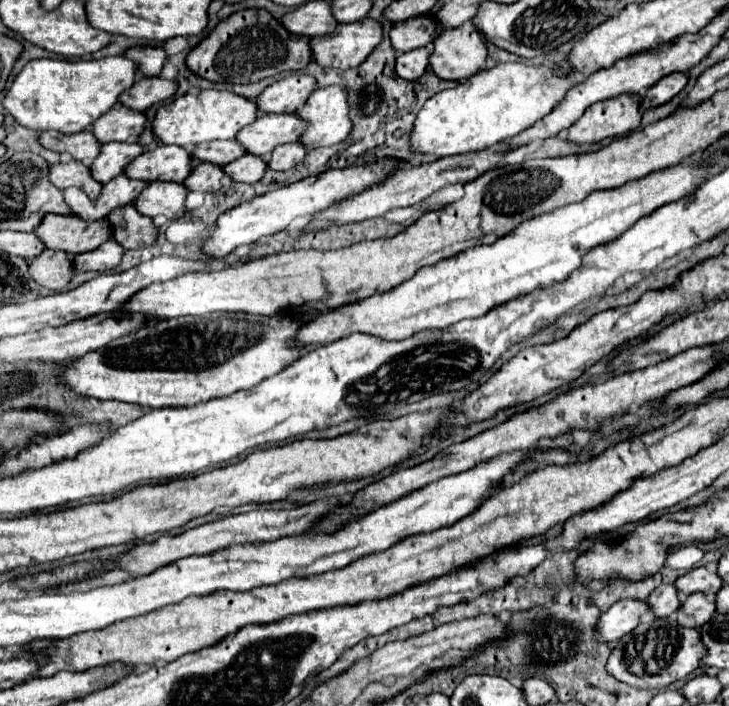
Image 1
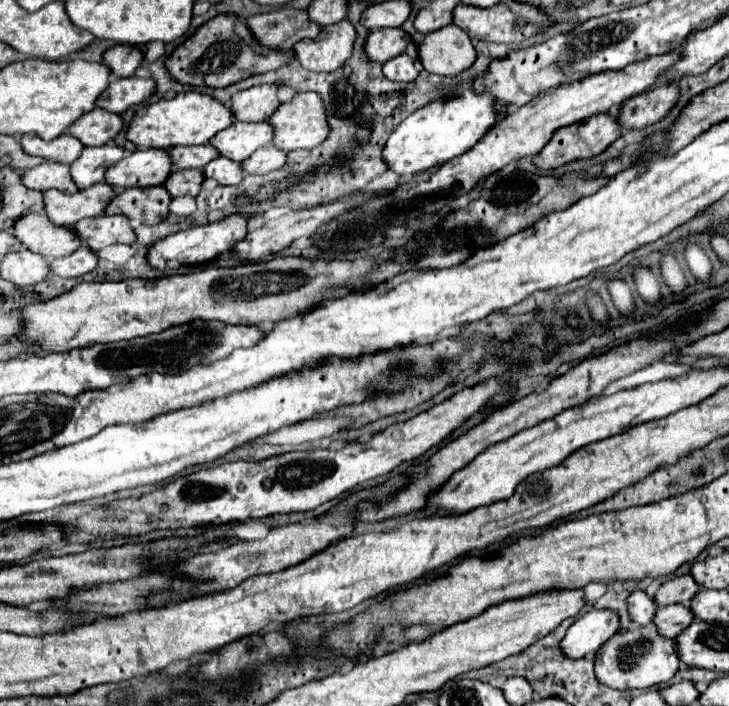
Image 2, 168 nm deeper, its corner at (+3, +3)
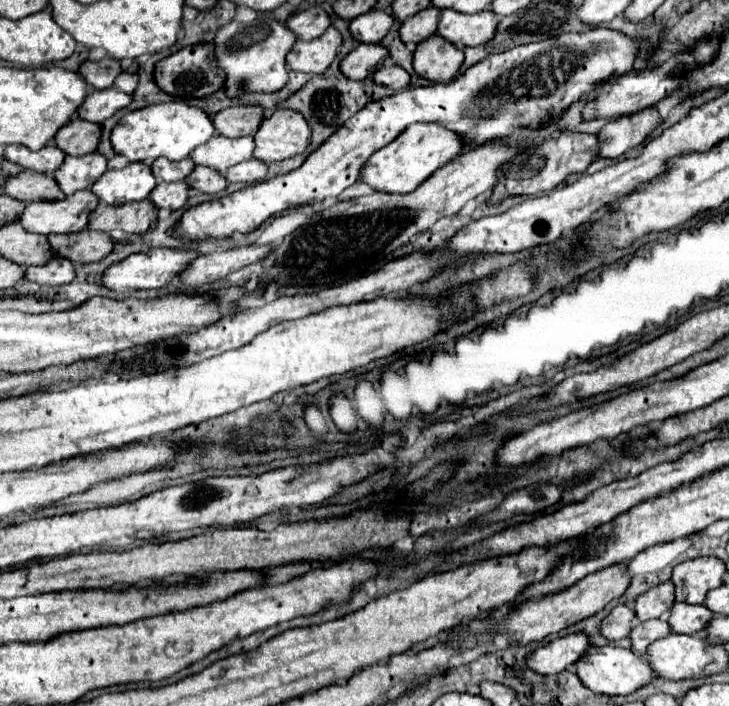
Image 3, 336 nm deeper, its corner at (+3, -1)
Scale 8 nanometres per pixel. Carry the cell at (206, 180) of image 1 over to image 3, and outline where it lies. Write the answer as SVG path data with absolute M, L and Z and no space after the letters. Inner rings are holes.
M170 182L170 184L158 184L148 200L156 208L166 208L166 210L180 210L186 200L188 200L188 186L186 182Z

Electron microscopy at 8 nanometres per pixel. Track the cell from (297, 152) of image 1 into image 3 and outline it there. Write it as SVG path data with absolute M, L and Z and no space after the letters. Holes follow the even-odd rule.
M250 158L246 162L240 162L236 166L232 166L228 172L226 172L226 180L228 182L240 182L240 184L254 184L254 182L260 182L264 180L268 172L268 166L264 162L256 162L256 158Z

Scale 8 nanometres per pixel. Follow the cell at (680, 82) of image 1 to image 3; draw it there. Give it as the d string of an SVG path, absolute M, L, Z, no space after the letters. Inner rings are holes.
M656 106L642 110L640 114L630 114L628 118L616 118L616 122L608 122L606 126L600 128L598 136L598 158L618 158L622 156L626 150L630 148L638 148L640 144L644 144L644 140L648 138L648 134L662 122Z

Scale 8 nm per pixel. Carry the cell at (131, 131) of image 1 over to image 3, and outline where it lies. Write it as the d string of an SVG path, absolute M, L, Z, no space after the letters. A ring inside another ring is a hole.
M80 118L70 120L68 126L62 126L54 136L54 144L68 156L84 156L94 152L98 140L100 140L100 126Z

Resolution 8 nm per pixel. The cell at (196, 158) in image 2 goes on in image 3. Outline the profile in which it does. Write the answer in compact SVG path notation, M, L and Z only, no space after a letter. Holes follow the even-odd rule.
M158 158L150 164L150 170L158 182L180 182L194 170L194 162L190 158L184 158L184 162L168 162L166 158Z

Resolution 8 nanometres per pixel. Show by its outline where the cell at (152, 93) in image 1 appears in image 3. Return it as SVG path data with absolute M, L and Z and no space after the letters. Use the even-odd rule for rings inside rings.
M106 88L106 90L94 90L84 100L84 106L78 108L76 116L94 124L102 124L106 118L116 114L118 110L126 108L132 102L130 94L118 90L118 88Z

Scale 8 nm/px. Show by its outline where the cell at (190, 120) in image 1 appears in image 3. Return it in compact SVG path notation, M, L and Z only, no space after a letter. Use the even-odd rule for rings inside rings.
M172 100L124 114L110 134L110 144L116 154L126 156L130 162L152 164L160 156L176 162L186 158L200 144L208 142L212 134L214 134L212 118L204 110L188 106L186 102L180 100Z

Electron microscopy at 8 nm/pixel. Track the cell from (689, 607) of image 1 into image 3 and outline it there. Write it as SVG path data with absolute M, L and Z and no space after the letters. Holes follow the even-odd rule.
M656 618L656 620L648 620L648 622L638 624L638 626L628 634L628 638L630 638L630 642L632 642L632 650L634 650L636 654L644 654L644 650L646 650L654 640L664 638L664 636L668 636L668 634L672 634L672 630L668 630L668 622Z

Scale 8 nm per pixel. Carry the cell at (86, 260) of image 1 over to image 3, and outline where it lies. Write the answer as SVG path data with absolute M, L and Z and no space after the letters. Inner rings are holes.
M50 258L46 264L42 266L28 266L24 268L24 278L42 286L62 286L72 282L72 278L76 276L72 262L68 262L66 258Z

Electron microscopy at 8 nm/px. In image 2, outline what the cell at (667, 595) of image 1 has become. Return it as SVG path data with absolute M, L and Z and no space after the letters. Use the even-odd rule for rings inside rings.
M634 590L628 598L628 610L630 616L638 622L638 624L650 624L654 620L656 614L656 602L652 600L652 596L648 596L644 590Z

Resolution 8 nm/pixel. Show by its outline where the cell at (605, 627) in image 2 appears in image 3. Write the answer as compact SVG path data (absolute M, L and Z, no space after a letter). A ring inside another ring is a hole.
M568 634L562 638L554 638L546 646L536 648L532 654L526 656L526 666L542 676L560 674L566 670L588 646L588 638L584 634Z

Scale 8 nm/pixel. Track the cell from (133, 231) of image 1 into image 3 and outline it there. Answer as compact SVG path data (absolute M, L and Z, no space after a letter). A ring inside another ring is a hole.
M82 230L78 234L64 234L64 236L52 234L48 236L48 242L54 256L66 258L74 264L98 262L104 256L108 256L114 248L108 234L100 234L92 230Z

